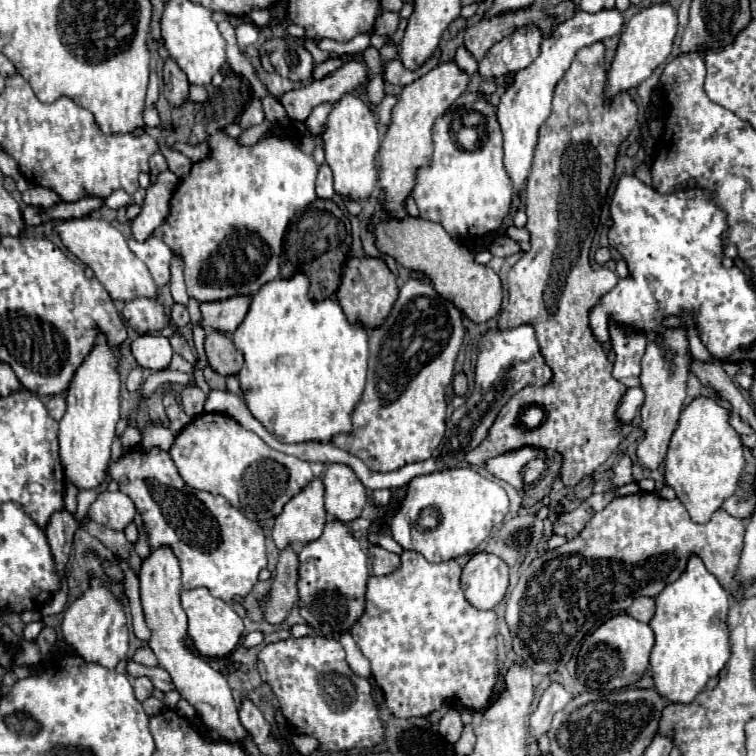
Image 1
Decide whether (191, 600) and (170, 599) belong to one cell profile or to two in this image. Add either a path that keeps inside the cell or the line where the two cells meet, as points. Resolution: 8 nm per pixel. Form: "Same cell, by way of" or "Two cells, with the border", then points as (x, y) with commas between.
Two cells, with the border (183, 590), (181, 592), (180, 599), (182, 609), (185, 611), (185, 614), (187, 615), (188, 641)

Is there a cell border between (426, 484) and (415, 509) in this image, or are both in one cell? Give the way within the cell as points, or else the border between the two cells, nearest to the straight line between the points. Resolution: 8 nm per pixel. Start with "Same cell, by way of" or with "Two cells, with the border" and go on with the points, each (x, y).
Same cell, by way of (423, 498)

